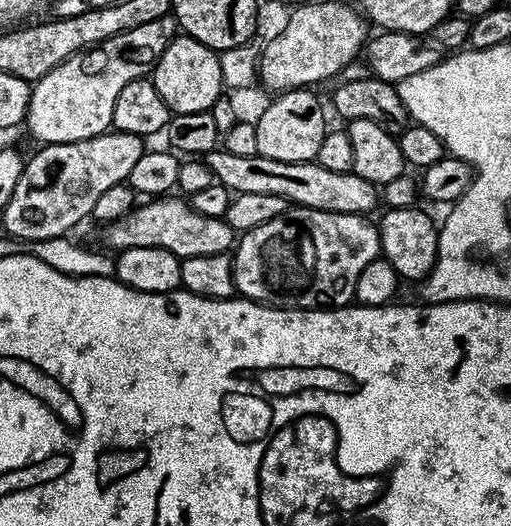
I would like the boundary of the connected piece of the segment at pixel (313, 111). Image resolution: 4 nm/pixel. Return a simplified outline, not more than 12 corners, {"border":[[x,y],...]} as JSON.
{"border":[[292,88],[256,117],[257,155],[313,161],[328,131],[313,91]]}

